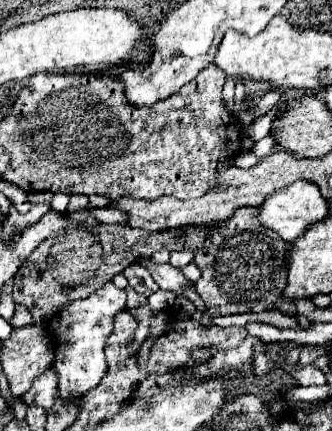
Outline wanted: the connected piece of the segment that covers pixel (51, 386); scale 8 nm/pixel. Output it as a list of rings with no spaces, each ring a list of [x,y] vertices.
[[[48,368],[34,380],[34,386],[22,396],[22,402],[26,406],[40,406],[44,410],[50,410],[56,398],[58,398],[58,380],[54,378],[54,370]]]

